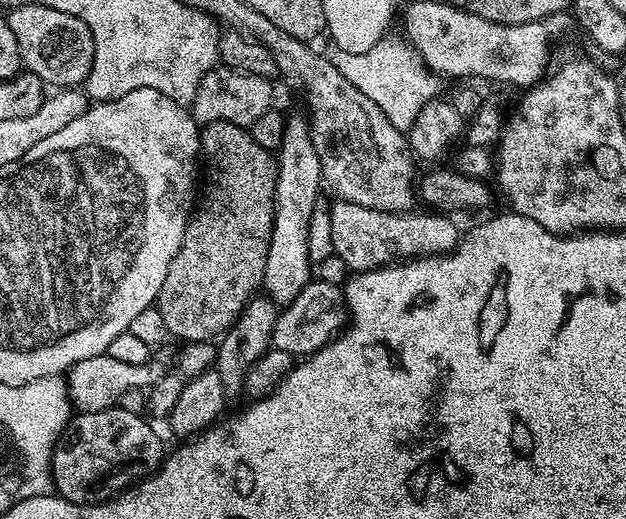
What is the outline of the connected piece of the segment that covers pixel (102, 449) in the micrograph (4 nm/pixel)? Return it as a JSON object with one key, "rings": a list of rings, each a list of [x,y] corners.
{"rings":[[[118,405],[102,411],[74,414],[53,447],[53,485],[56,494],[72,503],[106,503],[114,495],[121,494],[125,488],[138,482],[146,474],[145,467],[160,467],[167,454],[167,447],[161,444],[152,425],[154,426],[144,414],[128,412]]]}

